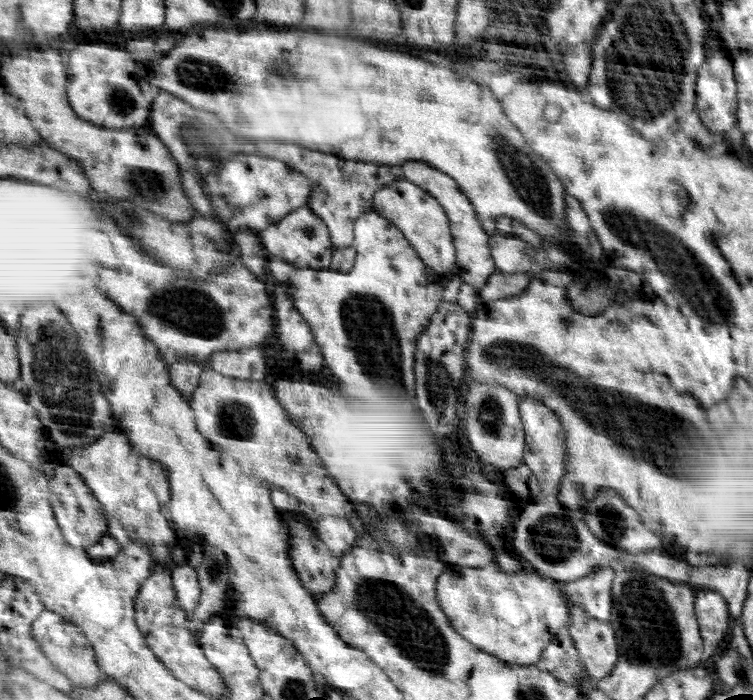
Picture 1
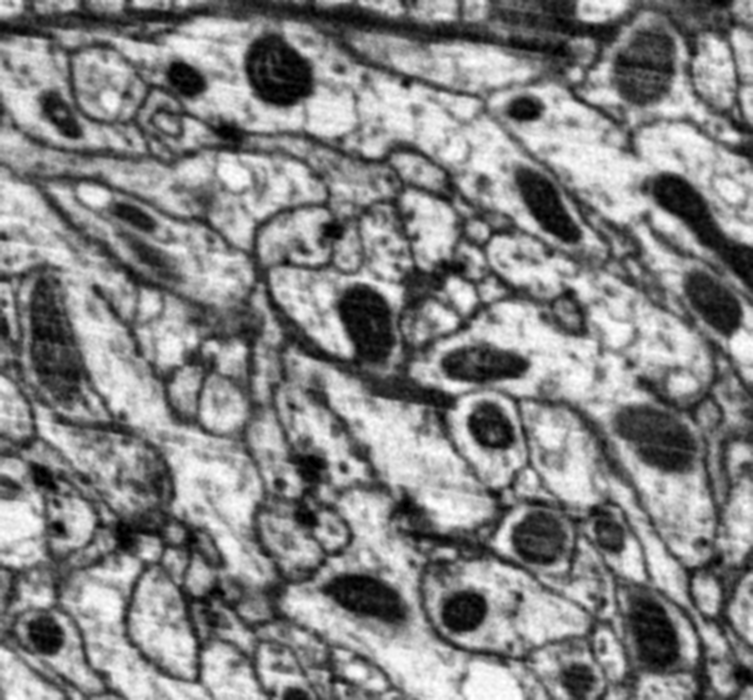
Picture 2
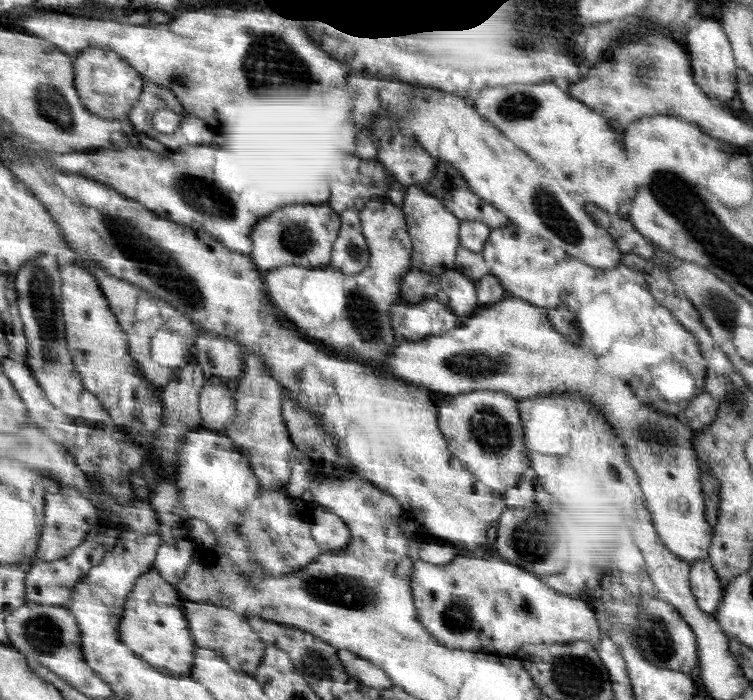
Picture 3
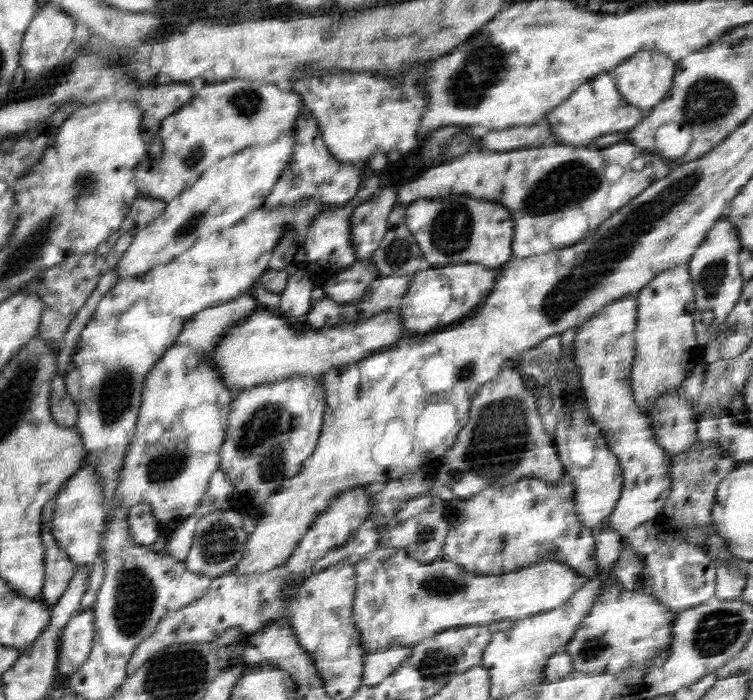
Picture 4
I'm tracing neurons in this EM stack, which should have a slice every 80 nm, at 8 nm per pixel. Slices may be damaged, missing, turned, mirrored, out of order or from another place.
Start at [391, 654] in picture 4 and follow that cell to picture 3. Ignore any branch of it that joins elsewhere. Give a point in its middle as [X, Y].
[369, 675]

